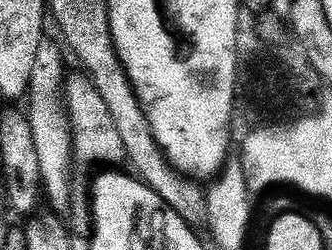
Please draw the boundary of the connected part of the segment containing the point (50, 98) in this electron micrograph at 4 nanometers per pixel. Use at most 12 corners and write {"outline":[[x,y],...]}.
{"outline":[[59,42],[36,47],[26,92],[41,186],[72,203],[72,136]]}

